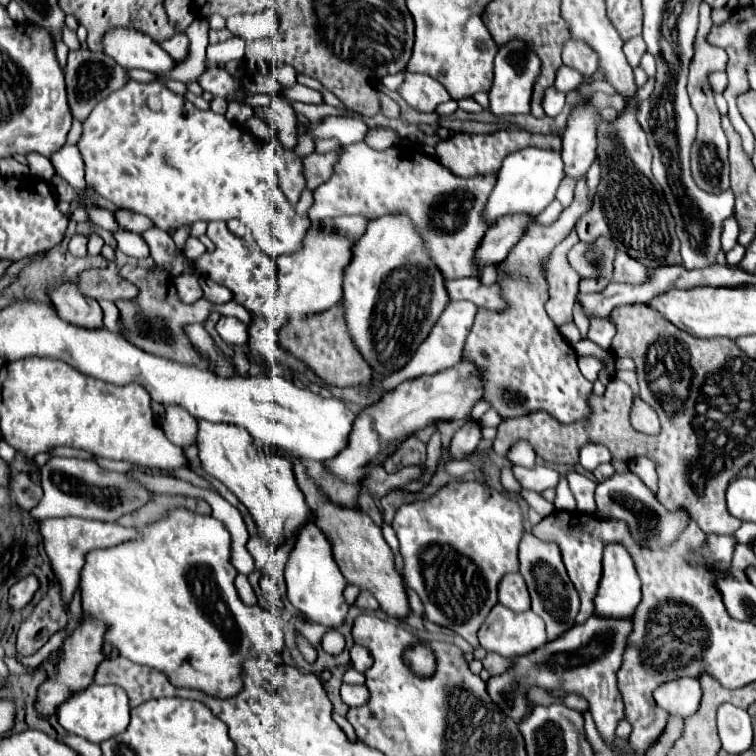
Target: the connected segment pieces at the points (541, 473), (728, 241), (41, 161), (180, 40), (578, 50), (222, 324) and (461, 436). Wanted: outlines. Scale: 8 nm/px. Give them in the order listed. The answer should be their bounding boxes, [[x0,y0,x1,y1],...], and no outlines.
[[512,465,560,493],[722,217,738,253],[26,153,54,181],[158,33,188,61],[562,39,600,75],[216,317,248,345],[450,419,482,459]]

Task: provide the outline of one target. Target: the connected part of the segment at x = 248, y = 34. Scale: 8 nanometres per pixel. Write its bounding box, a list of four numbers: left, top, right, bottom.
[226,15,276,41]

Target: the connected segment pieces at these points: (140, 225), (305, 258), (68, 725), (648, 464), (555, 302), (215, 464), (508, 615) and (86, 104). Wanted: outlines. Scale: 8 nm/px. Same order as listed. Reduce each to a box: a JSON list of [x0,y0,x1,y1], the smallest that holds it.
[[116,209,154,233],[264,229,354,321],[58,683,130,743],[628,457,658,493],[544,229,580,325],[198,421,310,543],[478,603,546,657],[66,49,128,121]]

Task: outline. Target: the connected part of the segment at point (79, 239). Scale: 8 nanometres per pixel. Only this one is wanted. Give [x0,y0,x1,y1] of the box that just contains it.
[68,234,87,257]

